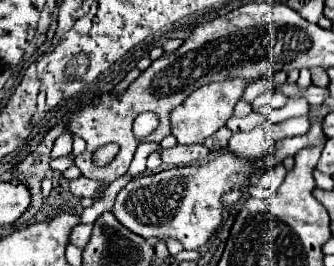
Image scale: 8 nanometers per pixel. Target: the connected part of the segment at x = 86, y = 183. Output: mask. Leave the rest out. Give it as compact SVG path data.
M81 176L77 180L71 180L69 188L71 188L73 196L93 196L97 192L97 182Z

